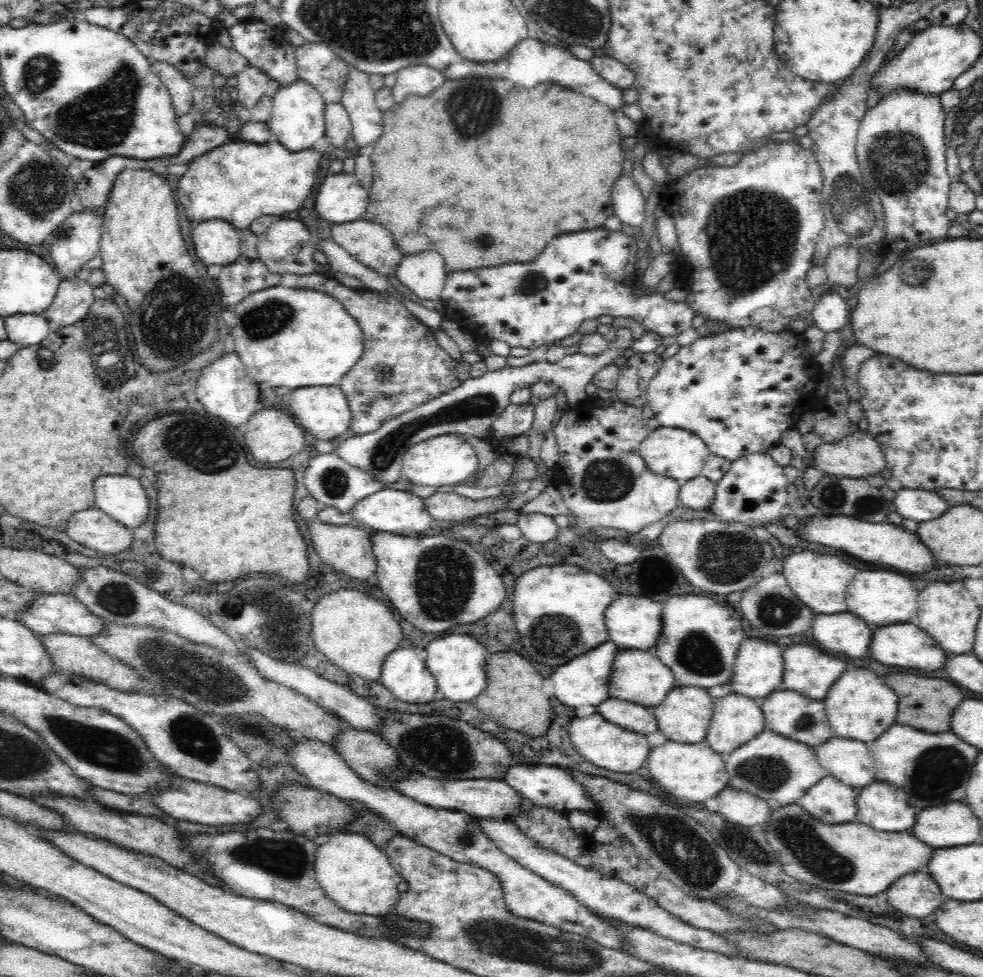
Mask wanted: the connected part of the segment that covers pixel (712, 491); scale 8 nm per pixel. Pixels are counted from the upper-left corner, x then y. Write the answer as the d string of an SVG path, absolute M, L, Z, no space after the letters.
M702 474L682 483L679 489L679 500L688 509L710 509L714 504L714 498L716 498L716 483L708 480Z

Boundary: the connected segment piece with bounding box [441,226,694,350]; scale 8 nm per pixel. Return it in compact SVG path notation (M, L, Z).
M605 226L592 227L554 238L544 248L544 252L541 252L532 262L516 262L516 264L500 265L498 268L482 267L449 273L441 290L441 301L446 318L468 329L480 341L502 340L512 348L524 346L530 350L540 348L542 344L554 340L562 340L576 333L584 320L598 319L602 314L608 314L613 318L618 316L634 318L646 331L656 332L662 339L667 336L677 337L691 327L694 313L684 301L670 301L662 293L634 297L631 291L632 284L628 278L632 266L637 262L636 251L636 241L631 235L621 230L611 231Z

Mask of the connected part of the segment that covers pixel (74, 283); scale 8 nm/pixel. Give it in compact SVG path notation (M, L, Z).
M74 274L59 283L52 304L41 314L50 325L51 332L70 326L86 318L94 298L94 286L84 274Z

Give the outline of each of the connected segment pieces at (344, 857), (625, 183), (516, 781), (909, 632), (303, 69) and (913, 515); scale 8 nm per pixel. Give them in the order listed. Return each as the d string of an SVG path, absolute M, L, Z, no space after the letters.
M336 832L329 840L317 846L314 862L316 882L324 894L343 911L375 917L388 914L401 894L398 885L404 881L390 864L388 855L365 835L354 832Z
M620 174L612 188L612 206L614 214L623 224L629 224L635 229L644 220L644 198L632 176Z
M512 763L502 774L500 782L505 782L523 798L533 802L536 807L546 807L560 813L569 813L571 810L588 810L599 815L596 805L586 798L583 787L570 777L568 770L564 770L561 766Z
M898 623L890 626L876 627L873 629L870 654L874 660L888 664L888 666L900 666L900 668L916 668L916 670L942 670L946 664L946 652L934 642L934 639L924 630L914 624Z
M321 43L296 47L295 57L297 79L313 86L325 103L341 103L352 66Z
M902 488L896 491L893 500L896 512L906 520L928 522L939 518L950 508L948 502L935 491L913 490Z

